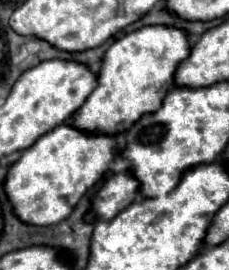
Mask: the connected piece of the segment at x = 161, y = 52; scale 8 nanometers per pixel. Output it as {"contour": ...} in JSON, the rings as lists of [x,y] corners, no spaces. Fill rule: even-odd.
{"contour":[[[146,25],[114,41],[102,59],[98,87],[76,111],[72,125],[84,131],[110,135],[130,129],[142,115],[158,111],[162,99],[174,87],[178,65],[190,57],[190,51],[188,33],[170,25]]]}

